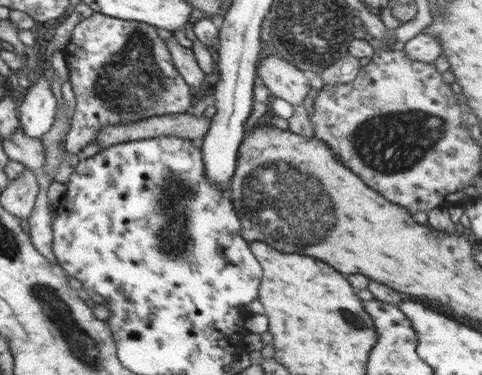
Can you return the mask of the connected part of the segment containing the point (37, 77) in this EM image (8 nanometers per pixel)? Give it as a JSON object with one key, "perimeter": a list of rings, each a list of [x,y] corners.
{"perimeter":[[[41,70],[32,76],[33,85],[24,90],[19,109],[20,127],[25,136],[41,139],[55,122],[57,100]]]}

